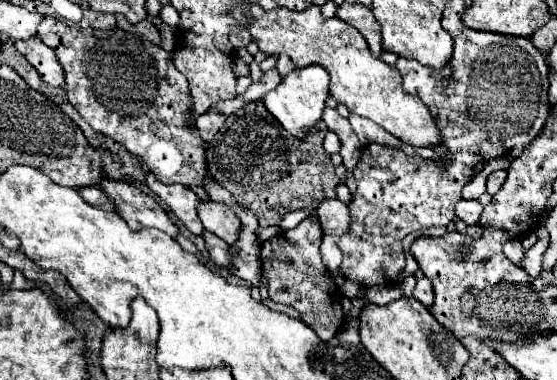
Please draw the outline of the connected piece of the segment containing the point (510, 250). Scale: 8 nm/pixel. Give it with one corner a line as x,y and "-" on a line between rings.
512,239
504,245
504,255
514,263
514,265
520,265
524,261
524,255
526,255
526,249
522,247
520,239

